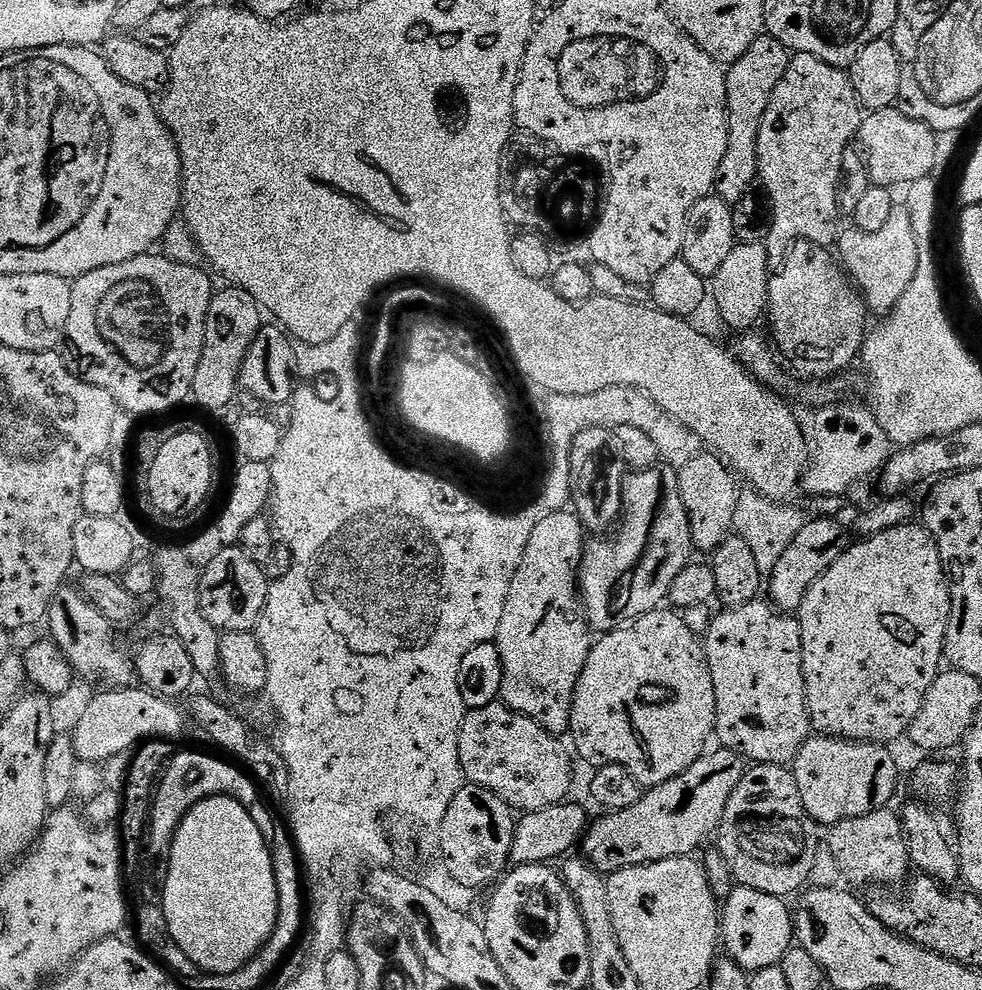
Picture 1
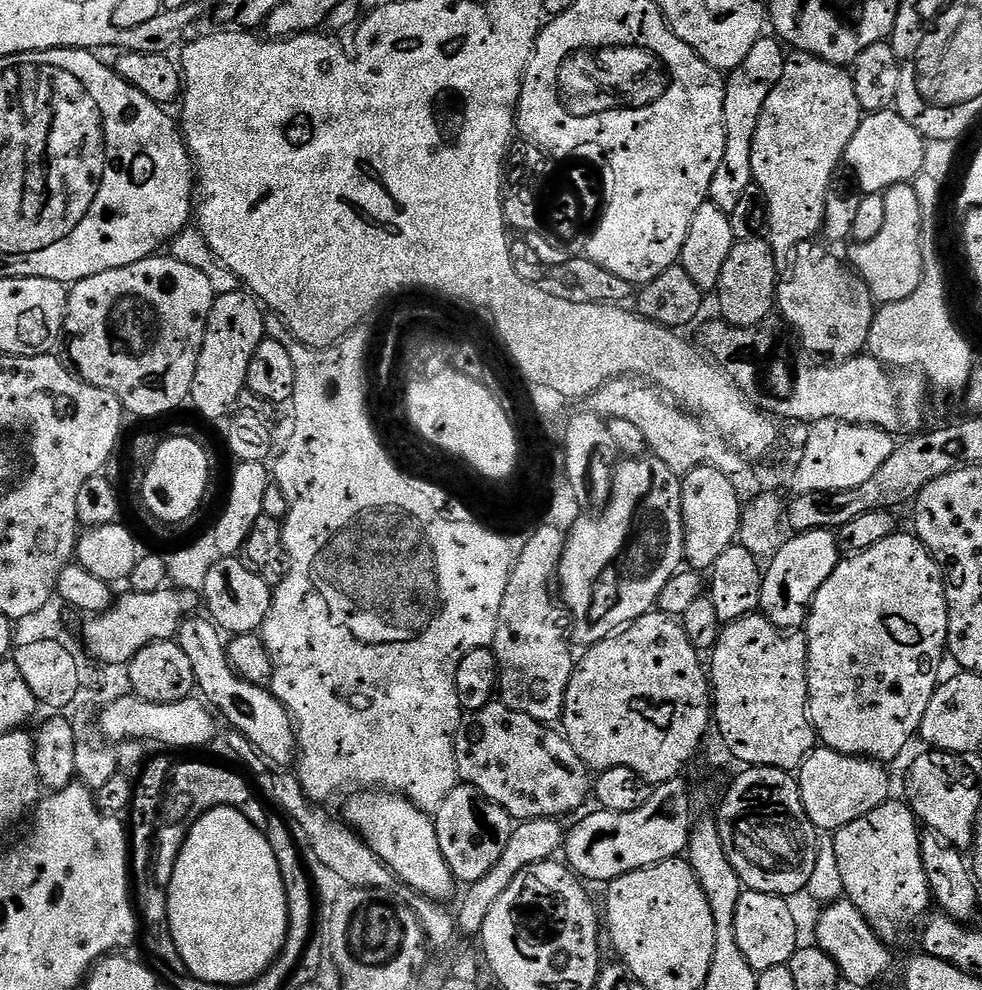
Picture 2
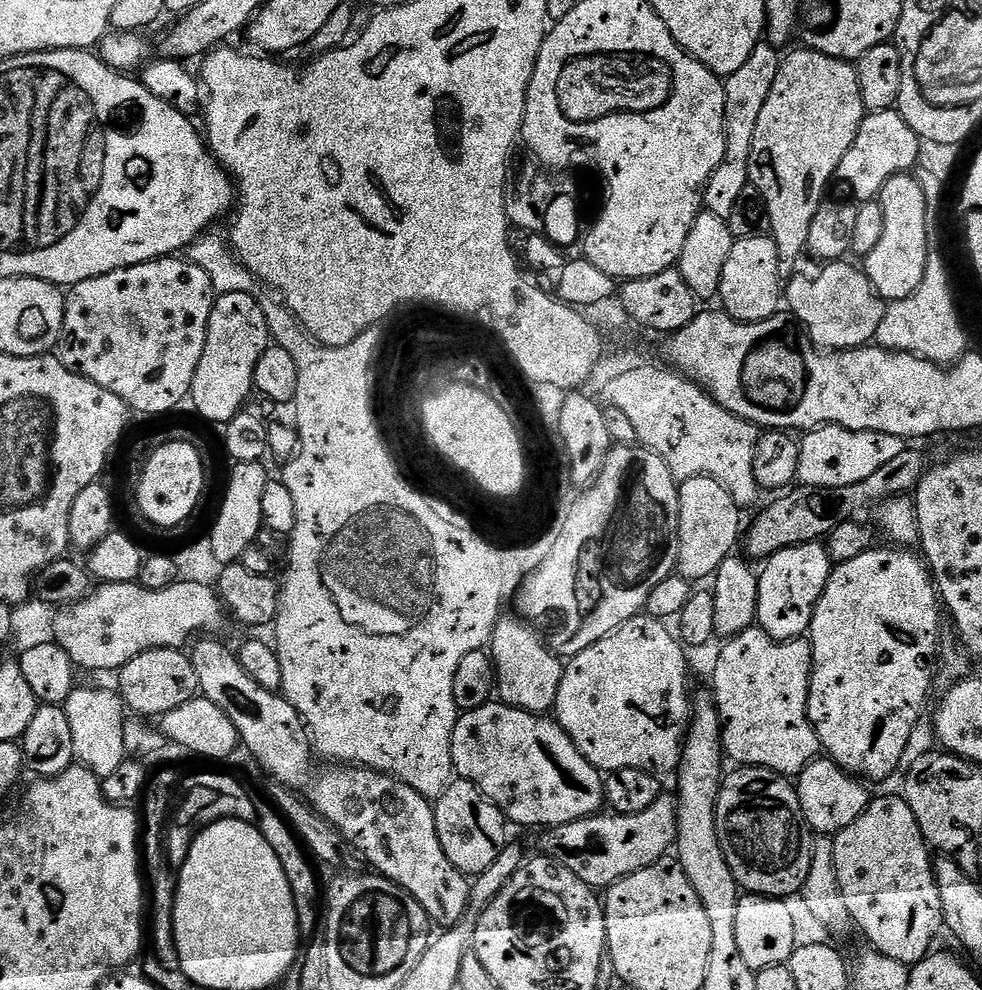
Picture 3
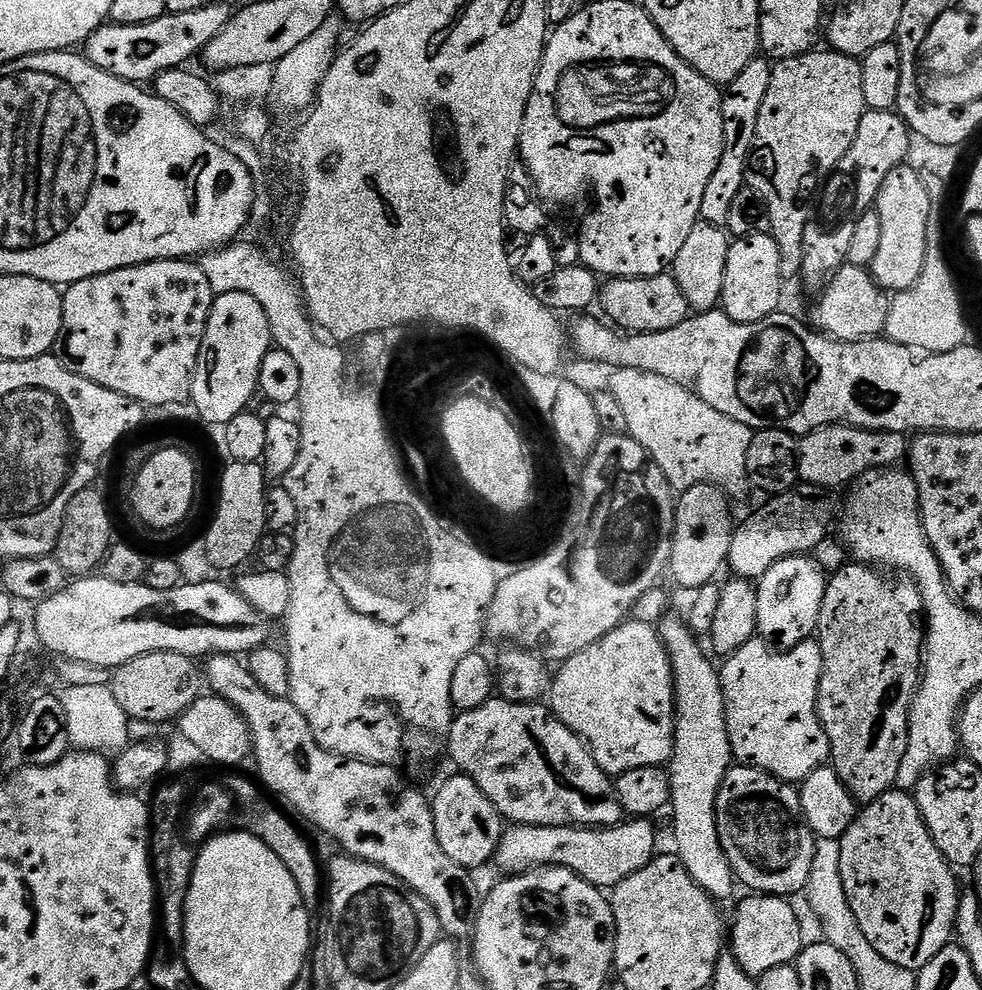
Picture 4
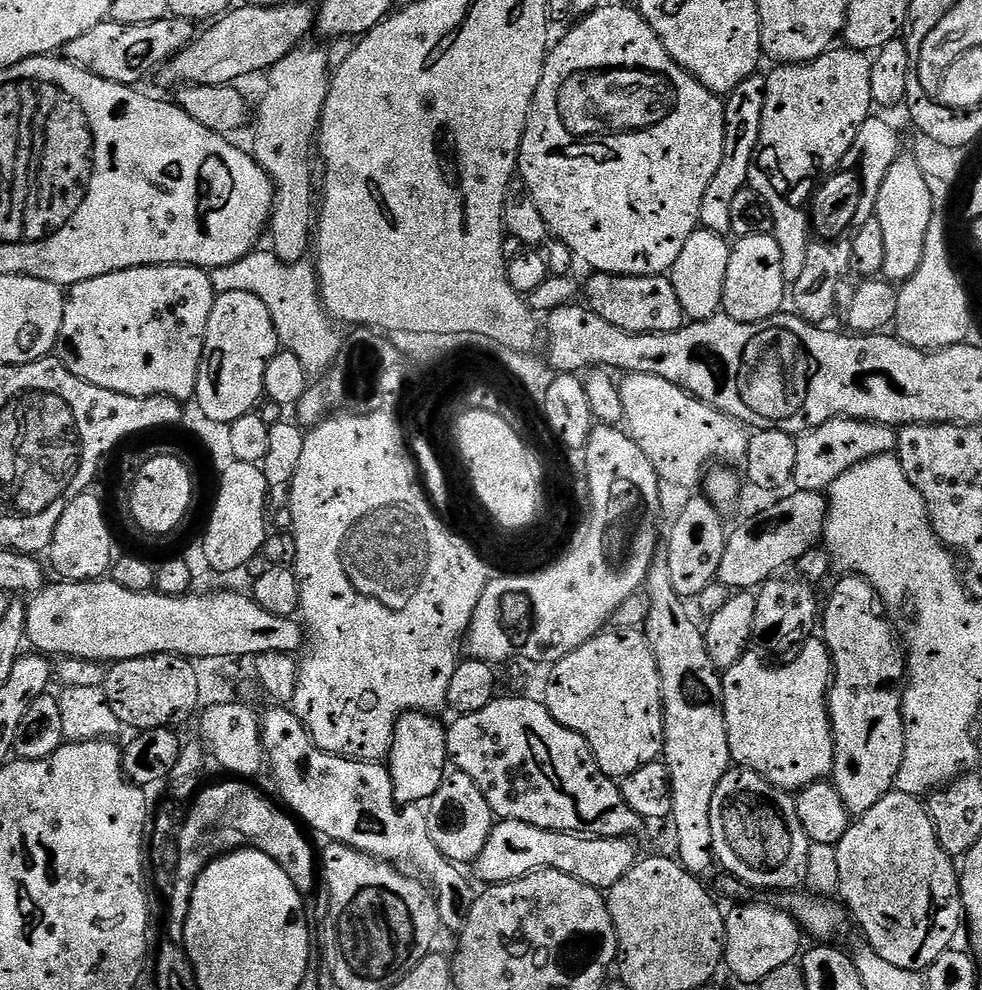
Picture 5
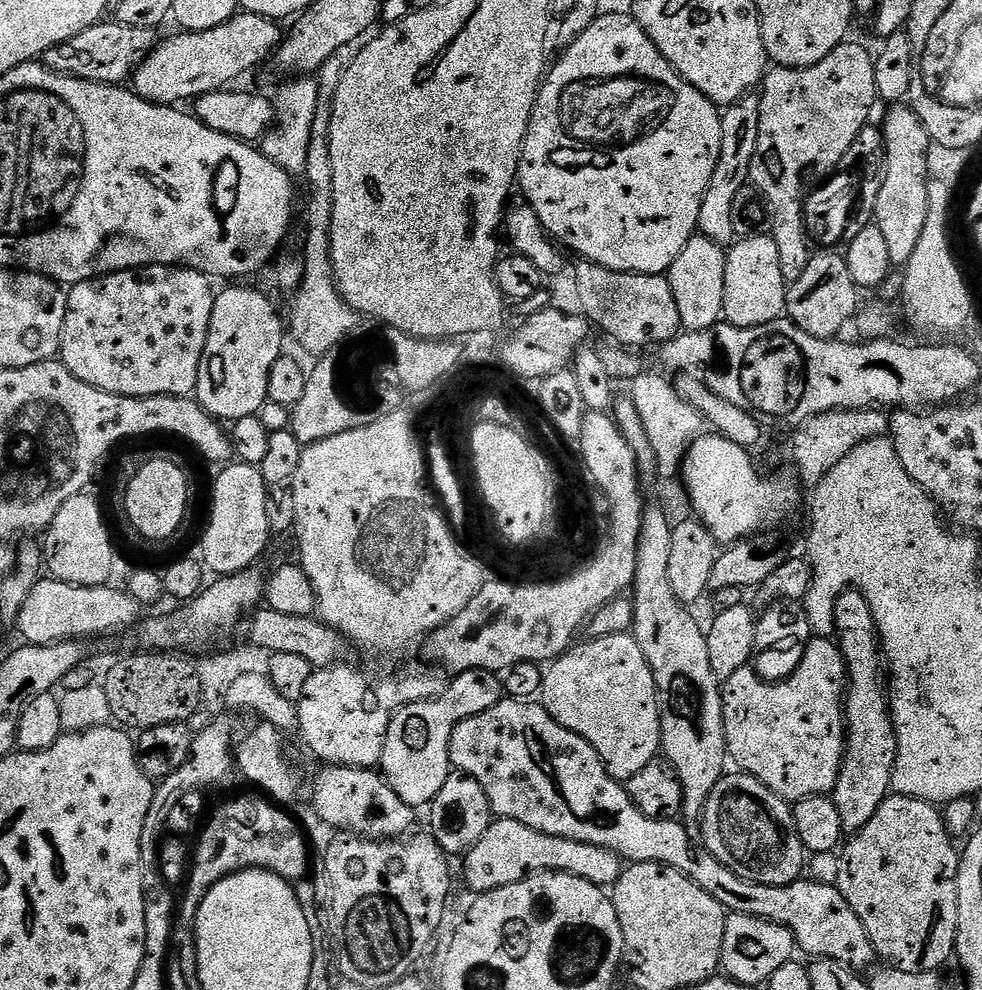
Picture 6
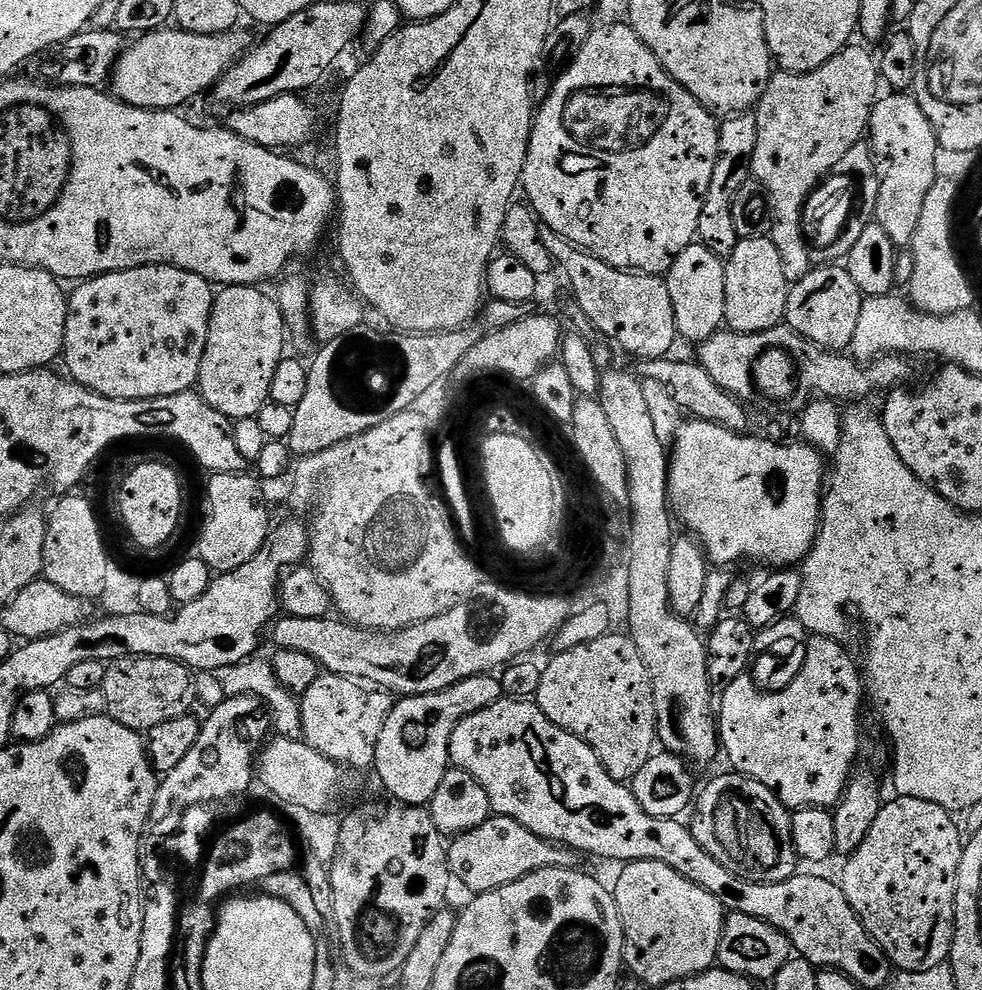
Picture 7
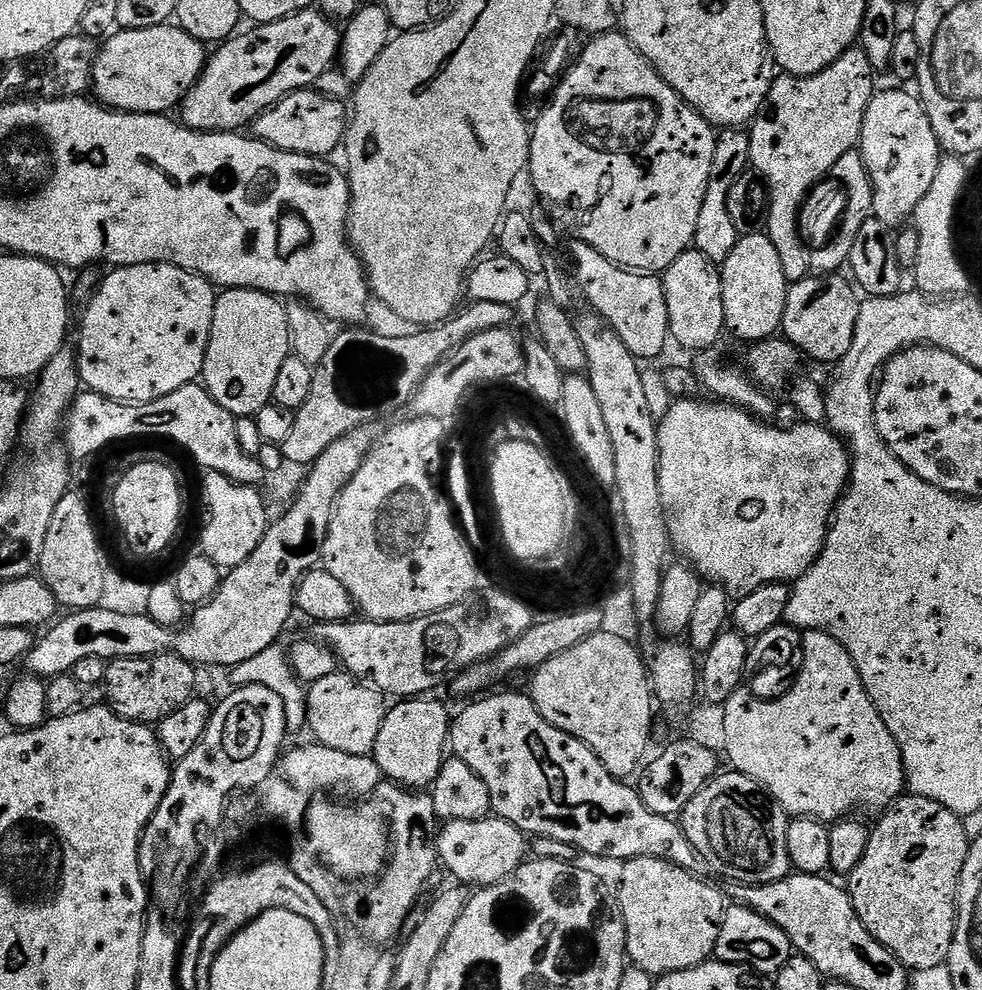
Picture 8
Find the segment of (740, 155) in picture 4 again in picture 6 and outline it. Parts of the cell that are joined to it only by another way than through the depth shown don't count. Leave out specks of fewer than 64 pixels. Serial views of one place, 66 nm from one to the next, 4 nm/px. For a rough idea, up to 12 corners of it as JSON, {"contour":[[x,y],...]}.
{"contour":[[759,95],[727,105],[722,150],[698,210],[699,235],[728,246],[749,183]]}

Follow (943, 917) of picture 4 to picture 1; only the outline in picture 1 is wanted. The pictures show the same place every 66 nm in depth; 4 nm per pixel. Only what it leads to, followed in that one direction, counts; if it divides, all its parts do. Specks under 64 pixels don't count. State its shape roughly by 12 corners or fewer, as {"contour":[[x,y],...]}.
{"contour":[[895,811],[831,825],[826,847],[849,885],[896,886],[909,875]]}

